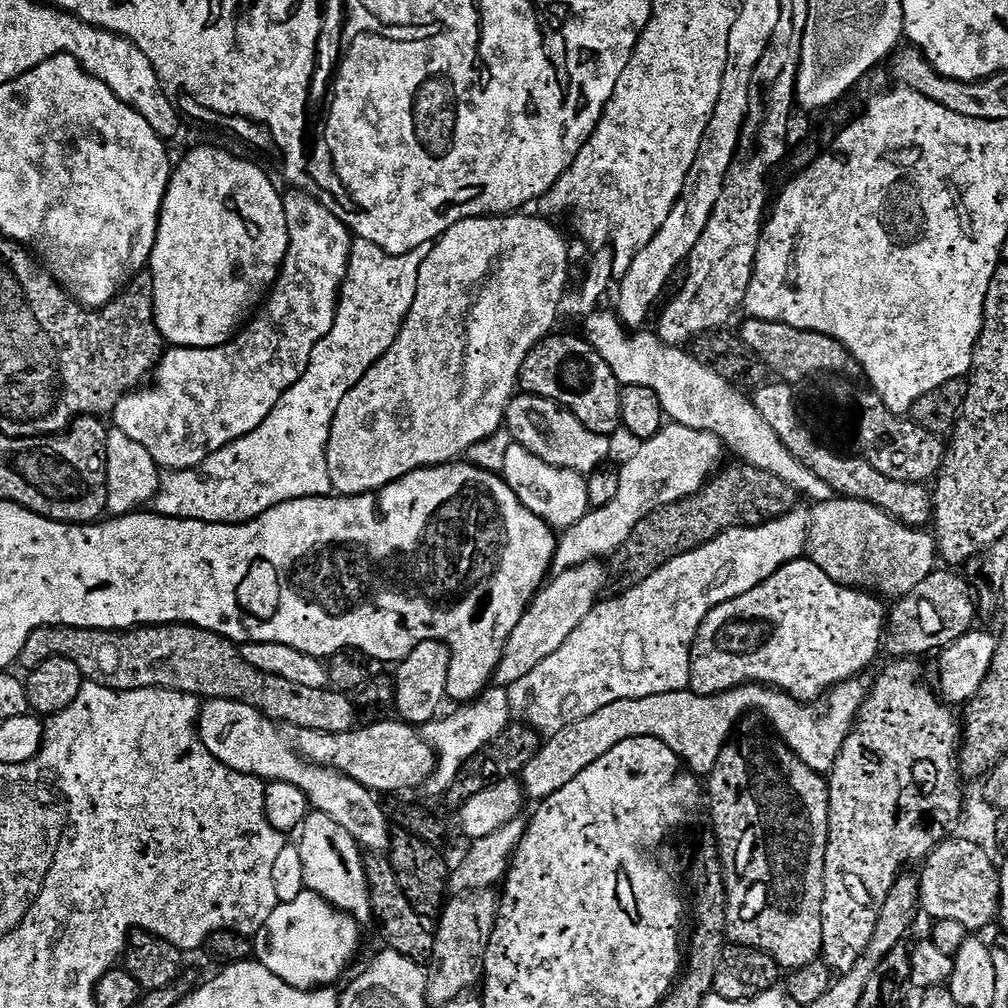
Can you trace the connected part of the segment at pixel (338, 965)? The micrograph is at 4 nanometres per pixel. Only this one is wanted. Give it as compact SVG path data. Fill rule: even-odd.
M305 889L292 903L277 903L264 931L254 942L254 958L268 972L295 989L317 991L333 987L343 976L360 946L359 921Z

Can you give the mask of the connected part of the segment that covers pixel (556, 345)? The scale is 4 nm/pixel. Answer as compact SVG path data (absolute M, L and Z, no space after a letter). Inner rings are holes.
M553 334L547 340L537 344L534 351L526 358L524 367L520 369L519 387L529 396L541 396L544 400L554 401L559 408L565 408L567 412L574 414L574 418L578 418L578 422L582 422L582 426L586 426L586 430L599 436L615 437L615 432L619 433L622 428L620 422L622 385L620 379L614 370L610 370L610 366L602 358L602 354L598 354L592 349L591 344L583 339L580 340L571 340L568 336Z

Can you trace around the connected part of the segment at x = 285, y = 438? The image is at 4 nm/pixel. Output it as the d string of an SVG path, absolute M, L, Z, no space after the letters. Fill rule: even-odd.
M371 246L353 247L348 260L348 273L340 287L334 326L328 337L318 342L304 376L286 394L282 394L258 430L215 452L198 470L169 471L160 481L160 490L154 499L155 511L161 516L201 520L207 524L247 524L279 504L333 495L326 450L334 414L338 414L338 406L342 406L342 398L346 398L348 391L358 386L365 374L396 344L404 319L410 314L410 306L414 306L418 274L427 257L427 247L415 248L405 256L388 256Z

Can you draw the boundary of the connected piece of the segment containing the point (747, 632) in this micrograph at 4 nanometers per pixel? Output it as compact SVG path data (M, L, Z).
M807 558L783 564L774 575L754 586L754 590L719 604L704 620L692 643L691 691L697 696L721 696L732 688L767 686L788 693L797 702L819 701L836 685L864 674L860 672L866 671L882 652L886 640L886 608L879 602L867 591L834 583Z

